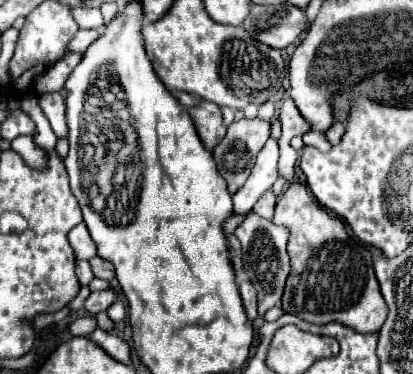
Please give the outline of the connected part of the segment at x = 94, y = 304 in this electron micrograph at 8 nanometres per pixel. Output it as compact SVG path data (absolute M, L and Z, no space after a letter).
M111 289L105 291L95 291L89 295L89 299L85 301L85 311L91 315L97 315L101 311L107 311L109 305L115 301L115 293Z

